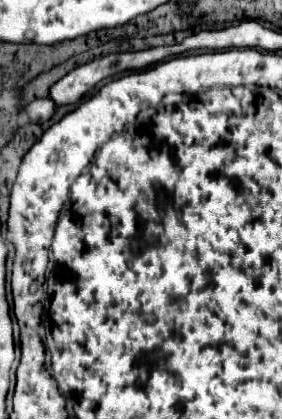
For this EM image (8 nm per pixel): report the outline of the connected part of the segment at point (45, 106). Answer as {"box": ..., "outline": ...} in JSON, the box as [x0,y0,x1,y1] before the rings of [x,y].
{"box":[27,98,55,124],"outline":[[[41,98],[41,100],[33,100],[31,104],[27,104],[27,116],[31,122],[35,124],[43,124],[47,122],[55,112],[55,104],[49,98]]]}

